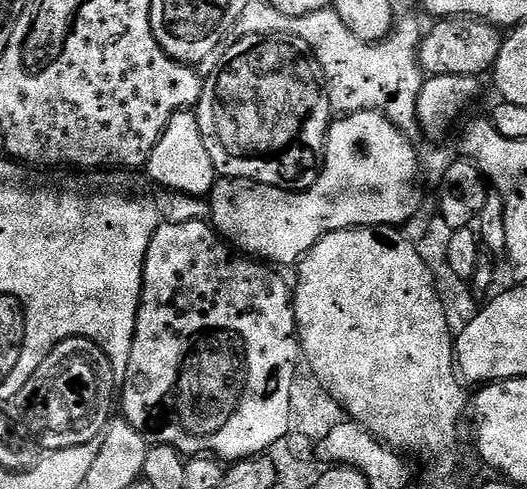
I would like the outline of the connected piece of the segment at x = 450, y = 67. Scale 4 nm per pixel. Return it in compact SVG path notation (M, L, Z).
M445 17L435 22L432 30L425 32L420 38L420 67L425 74L435 75L466 75L467 77L480 77L484 72L491 70L496 64L498 55L502 51L505 34L497 26L488 21L479 21L477 17Z

